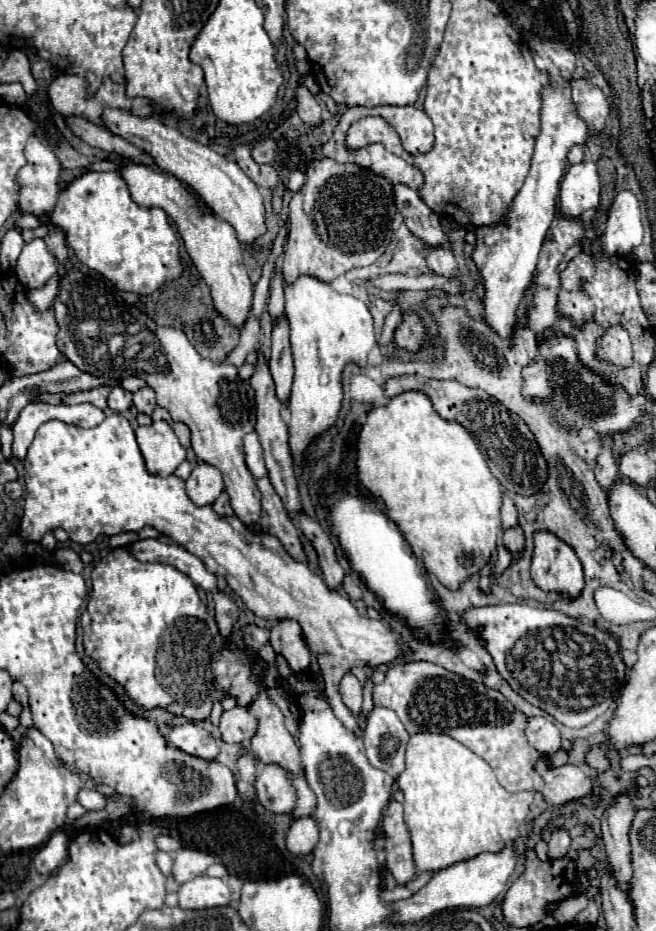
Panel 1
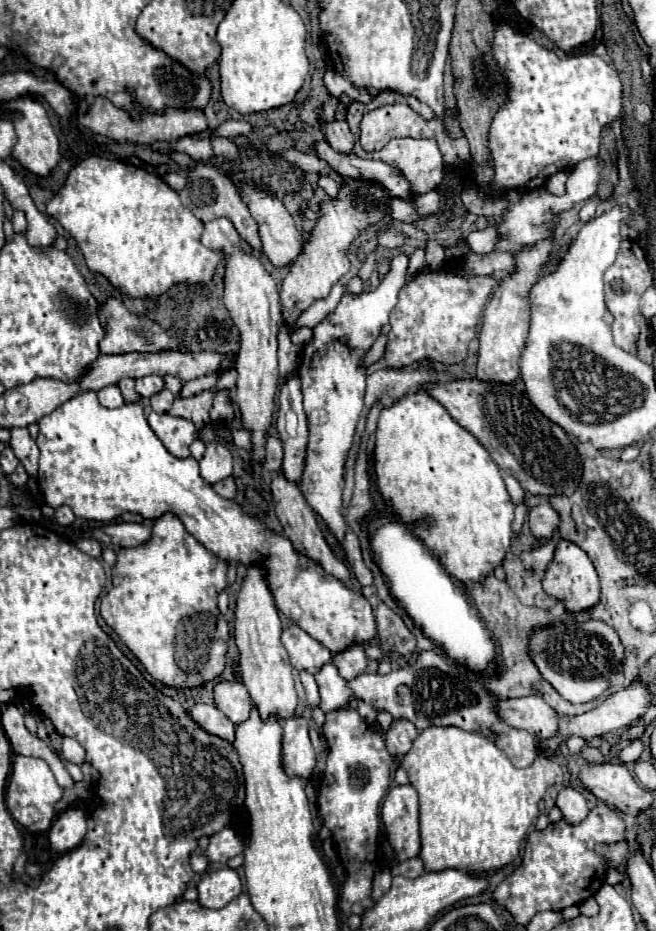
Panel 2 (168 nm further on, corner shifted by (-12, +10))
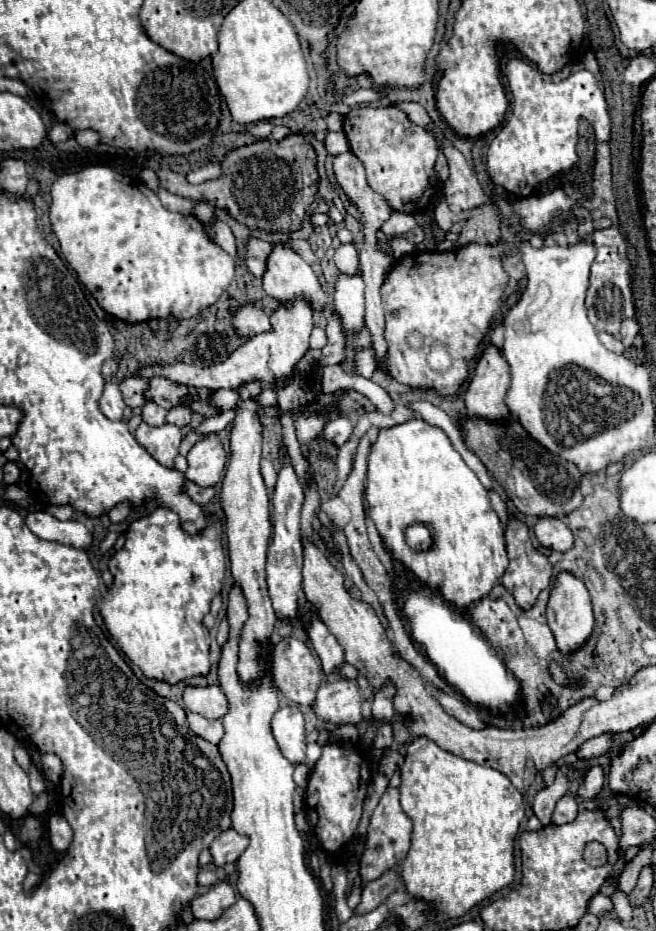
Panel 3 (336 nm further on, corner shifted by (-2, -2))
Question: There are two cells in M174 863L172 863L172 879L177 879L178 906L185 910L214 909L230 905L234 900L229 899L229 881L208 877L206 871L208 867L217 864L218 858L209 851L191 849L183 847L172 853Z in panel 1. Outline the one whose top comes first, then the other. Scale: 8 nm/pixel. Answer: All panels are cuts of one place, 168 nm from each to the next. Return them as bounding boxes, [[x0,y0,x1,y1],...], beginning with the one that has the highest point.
[[172,847,218,885],[178,874,230,910]]

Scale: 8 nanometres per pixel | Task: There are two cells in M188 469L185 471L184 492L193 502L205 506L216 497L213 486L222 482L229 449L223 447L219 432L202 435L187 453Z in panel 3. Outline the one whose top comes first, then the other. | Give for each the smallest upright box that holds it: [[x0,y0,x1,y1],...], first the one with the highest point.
[[185,432,229,487],[183,480,216,507]]

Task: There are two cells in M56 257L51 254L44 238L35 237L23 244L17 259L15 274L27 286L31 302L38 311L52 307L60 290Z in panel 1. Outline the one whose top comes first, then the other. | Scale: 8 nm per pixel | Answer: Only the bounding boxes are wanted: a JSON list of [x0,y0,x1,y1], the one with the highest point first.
[[15,237,57,290],[29,273,60,311]]

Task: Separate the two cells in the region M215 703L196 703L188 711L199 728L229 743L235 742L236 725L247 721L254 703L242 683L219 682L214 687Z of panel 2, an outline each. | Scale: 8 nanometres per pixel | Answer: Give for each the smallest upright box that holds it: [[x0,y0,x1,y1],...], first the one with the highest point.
[[214,682,254,725],[188,703,236,743]]

